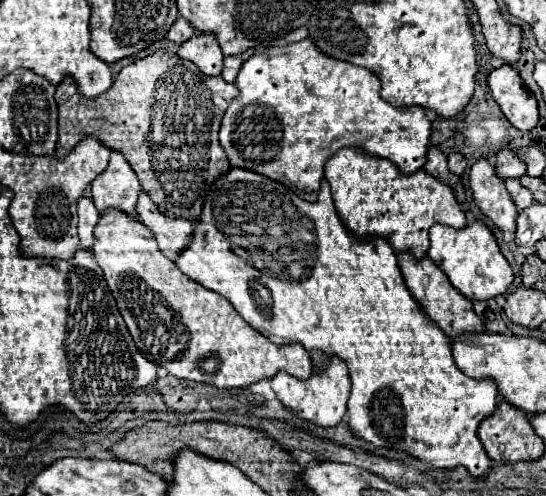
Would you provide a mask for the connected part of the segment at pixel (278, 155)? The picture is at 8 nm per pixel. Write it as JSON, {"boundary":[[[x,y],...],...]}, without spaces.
{"boundary":[[[309,38],[253,54],[241,66],[235,86],[239,94],[227,108],[219,132],[219,142],[227,152],[229,164],[263,174],[265,178],[291,188],[291,192],[299,194],[299,198],[305,198],[307,202],[315,202],[323,180],[323,166],[341,148],[353,146],[361,148],[369,156],[387,158],[403,170],[403,174],[413,174],[427,162],[431,122],[425,116],[425,110],[419,110],[417,106],[391,106],[379,96],[381,80],[373,72],[323,56]]]}

